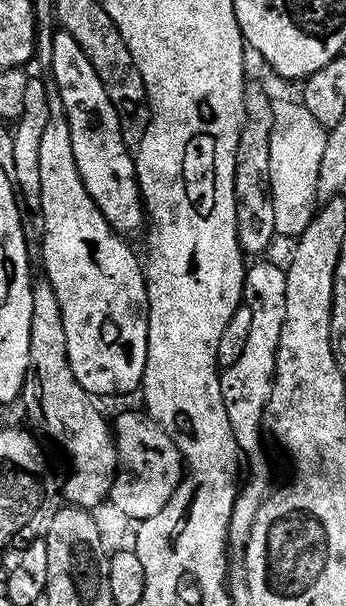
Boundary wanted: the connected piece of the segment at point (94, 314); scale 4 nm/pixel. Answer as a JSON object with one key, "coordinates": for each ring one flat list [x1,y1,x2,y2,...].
{"coordinates":[[56,89,49,91,49,120,43,132,43,145,39,145,39,181,39,214,45,222,45,244,41,247,45,257,44,274,55,289,55,297,59,297,71,369,90,396,136,392,145,376,149,348,149,294,145,269,139,255,137,259,136,253,125,244,128,242,103,217,79,177,79,165,75,165,75,149,71,145,71,125,65,116,61,94]]}

